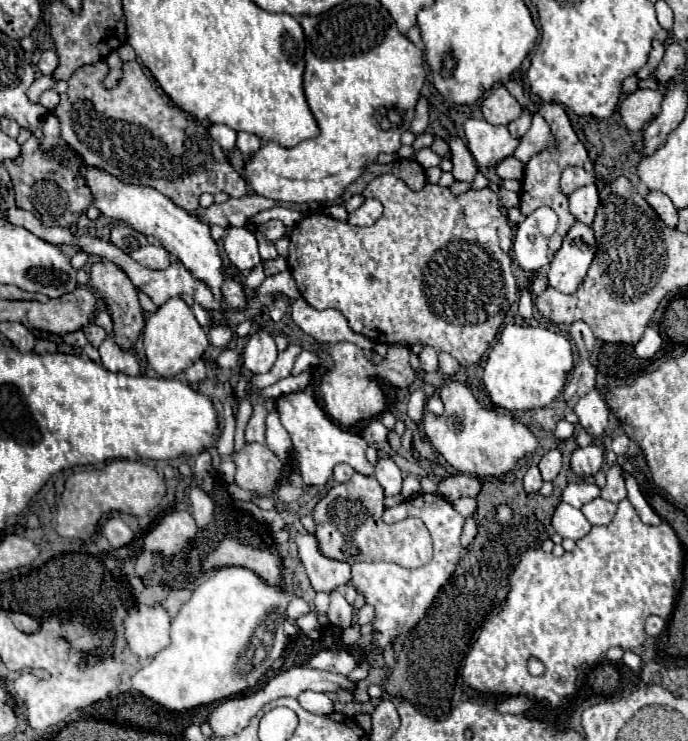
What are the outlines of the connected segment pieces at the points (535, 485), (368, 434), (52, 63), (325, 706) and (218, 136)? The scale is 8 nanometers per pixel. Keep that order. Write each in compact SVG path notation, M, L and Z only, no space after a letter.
M531 466L531 468L527 470L525 478L523 478L525 490L527 490L527 492L539 492L541 484L543 484L543 478L541 478L541 474L539 474L539 468L537 468L537 466Z
M373 418L365 432L363 432L363 438L369 442L369 444L379 444L379 442L385 442L387 440L387 428L381 424L379 418Z
M45 50L41 54L41 60L39 60L37 68L41 70L41 74L51 74L55 70L55 66L57 66L57 54L55 54L55 50Z
M303 692L297 700L311 714L331 714L333 712L333 702L327 698L327 694Z
M213 124L209 128L209 134L213 136L213 140L217 140L217 144L221 144L223 150L231 150L235 146L235 130L225 126L225 124Z

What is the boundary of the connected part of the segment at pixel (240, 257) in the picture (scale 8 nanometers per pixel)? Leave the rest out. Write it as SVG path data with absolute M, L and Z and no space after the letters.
M227 228L227 234L223 238L225 252L229 260L239 270L253 270L261 264L261 256L257 250L257 238L247 228Z

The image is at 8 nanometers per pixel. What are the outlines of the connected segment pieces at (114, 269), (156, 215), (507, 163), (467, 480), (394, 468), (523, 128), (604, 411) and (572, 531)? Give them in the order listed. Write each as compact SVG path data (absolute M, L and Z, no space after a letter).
M107 260L91 266L91 284L107 300L115 326L115 342L121 348L131 348L145 326L137 288L119 266Z
M87 168L85 178L89 180L95 204L101 210L101 214L115 220L123 220L145 236L155 236L161 242L161 246L171 252L171 256L181 260L187 270L193 270L193 278L203 282L213 292L217 302L223 302L223 260L219 254L219 246L211 238L207 224L189 216L183 208L175 206L167 196L163 196L155 188L121 184L115 176L109 176L107 172L101 172L97 168Z
M509 156L509 158L505 158L503 162L497 164L497 174L499 174L501 178L521 180L521 178L523 178L523 162L519 162L517 158Z
M453 474L443 478L438 484L437 494L453 502L460 497L476 498L481 490L482 484L479 480L465 475Z
M381 456L381 458L377 460L375 478L377 478L379 484L385 488L385 494L387 494L387 496L395 496L395 494L401 492L403 472L401 472L401 468L399 468L389 456Z
M523 108L523 116L517 118L517 120L513 120L507 128L509 128L509 132L511 132L513 138L521 138L529 130L529 126L531 126L531 114L529 114L527 108Z
M597 388L587 392L577 402L577 406L573 410L579 418L579 424L585 430L589 430L593 436L601 436L605 432L607 420L609 420L609 406L607 406L607 402L603 400L603 394Z
M561 502L557 506L551 524L561 538L571 538L571 540L579 540L585 534L589 534L589 530L591 530L591 524L581 514L581 510L577 510L565 502Z

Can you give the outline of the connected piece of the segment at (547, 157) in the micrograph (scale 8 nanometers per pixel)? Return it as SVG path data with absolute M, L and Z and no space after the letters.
M543 104L543 106L539 108L539 114L541 114L541 116L545 118L545 122L549 124L549 128L551 128L551 132L555 134L559 146L557 146L557 150L553 150L553 152L541 152L541 154L533 156L533 158L525 164L525 178L523 178L523 182L521 182L521 212L523 212L523 216L527 216L527 214L535 212L537 208L547 206L547 208L551 208L551 210L559 216L559 226L557 226L555 234L553 234L551 240L549 240L549 254L553 256L553 254L561 248L561 238L567 234L567 230L569 230L571 224L575 222L575 216L569 212L567 196L561 194L561 190L559 190L559 176L561 176L561 172L570 165L583 167L588 171L594 170L594 165L593 162L589 160L589 156L587 156L585 146L579 142L577 134L573 132L571 122L569 122L569 118L567 118L567 114L565 114L565 110L563 110L561 106L557 106L557 104Z

